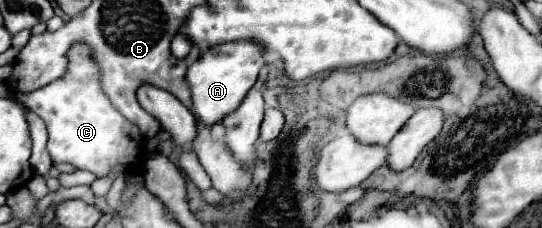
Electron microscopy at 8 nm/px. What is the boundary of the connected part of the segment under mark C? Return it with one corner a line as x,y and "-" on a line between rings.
74,45
70,49
70,67
66,73
66,79
58,79
54,83
50,83
48,87
42,87
30,95
16,95
18,99
22,99
22,103
26,103
26,107
30,111
34,111
36,115
40,115
48,127
48,153
52,157
54,163
70,163
78,169
86,169
92,171
96,177
104,177
108,175
112,165
120,167
118,177
114,179
114,185
110,187
110,191
106,193
108,203
114,209
120,209
120,193
124,187
124,173
130,169
140,169
140,161
142,161
142,153
140,153
140,145
142,145
142,137
138,127
134,127
134,123
126,123
126,119
122,119
122,115
118,115
118,111
114,111
114,107
110,107
110,101
106,99
106,95
102,95
102,87
98,83
98,67
94,67
94,61
90,59
90,51
86,45

